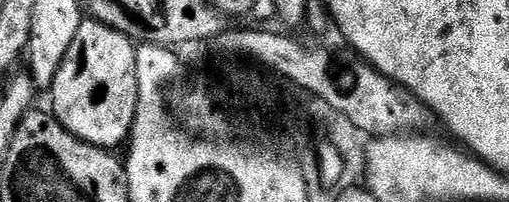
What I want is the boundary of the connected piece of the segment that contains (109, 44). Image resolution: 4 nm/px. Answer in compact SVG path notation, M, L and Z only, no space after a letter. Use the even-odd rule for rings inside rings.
M90 17L82 20L49 90L53 116L81 141L116 150L130 138L137 114L136 66L137 51L132 38Z

